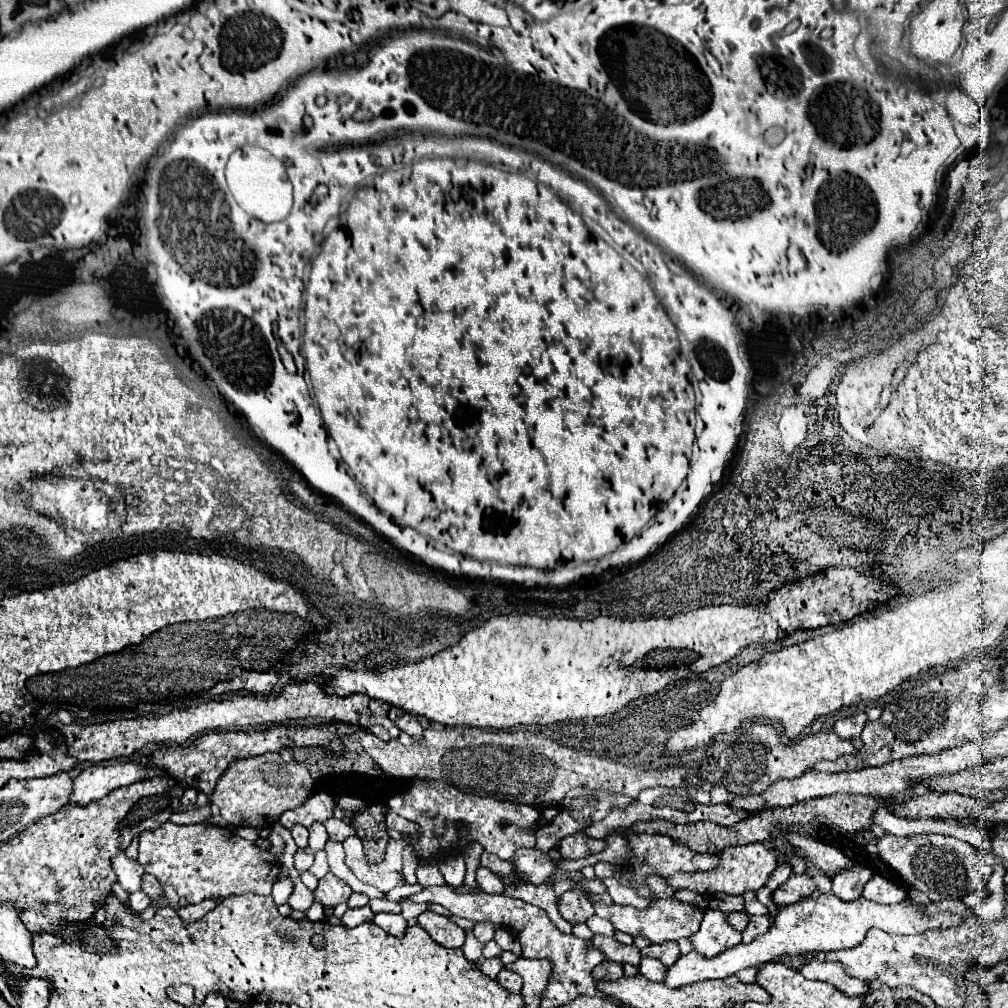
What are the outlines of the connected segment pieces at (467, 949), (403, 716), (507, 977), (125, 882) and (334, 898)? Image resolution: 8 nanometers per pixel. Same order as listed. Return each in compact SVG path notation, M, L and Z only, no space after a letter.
M466 929L466 941L464 941L464 945L462 945L462 951L464 951L466 959L478 963L478 959L482 957L482 947L484 947L484 945L474 937L472 929Z
M390 707L388 717L398 725L400 731L406 731L406 733L412 735L414 739L420 739L420 737L422 737L422 727L420 727L420 723L418 723L416 717L410 715L408 711L404 711L404 709L400 709L400 707Z
M502 969L500 975L496 977L496 981L498 981L504 989L508 989L508 991L512 991L512 993L520 993L520 989L522 989L522 977L516 975L514 971L508 971L508 969Z
M118 853L112 857L112 867L118 875L118 883L128 893L134 893L136 889L140 889L140 877L144 875L144 869L138 865L138 861L126 857L126 853Z
M328 873L318 881L318 887L314 889L314 897L328 909L336 907L338 903L346 903L350 897L352 889L348 887L346 881L338 879L336 875Z

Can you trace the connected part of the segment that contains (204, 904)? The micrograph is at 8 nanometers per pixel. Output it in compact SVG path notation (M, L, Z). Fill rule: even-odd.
M204 899L200 903L190 903L190 905L184 905L178 909L178 915L186 921L186 923L192 923L194 919L200 919L204 917L208 911L212 911L222 899Z

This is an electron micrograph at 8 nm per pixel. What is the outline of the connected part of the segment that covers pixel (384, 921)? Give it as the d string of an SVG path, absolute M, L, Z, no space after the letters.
M378 913L378 915L374 917L374 923L376 923L378 927L382 927L384 931L396 935L396 937L404 935L406 925L408 925L402 915L394 915L394 913Z

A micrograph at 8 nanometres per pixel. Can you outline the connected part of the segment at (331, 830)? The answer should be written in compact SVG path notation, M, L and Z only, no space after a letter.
M336 817L326 819L324 825L326 825L326 831L328 831L328 835L330 835L332 841L344 841L346 837L350 837L350 835L356 833L350 823L344 823L342 819L336 819Z

